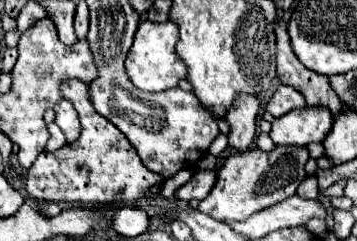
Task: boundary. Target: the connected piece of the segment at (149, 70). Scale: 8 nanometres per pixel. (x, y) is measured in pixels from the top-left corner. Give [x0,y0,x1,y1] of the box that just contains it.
[125,19,187,91]

